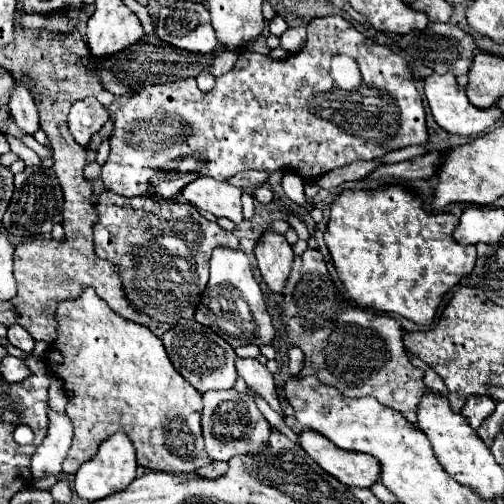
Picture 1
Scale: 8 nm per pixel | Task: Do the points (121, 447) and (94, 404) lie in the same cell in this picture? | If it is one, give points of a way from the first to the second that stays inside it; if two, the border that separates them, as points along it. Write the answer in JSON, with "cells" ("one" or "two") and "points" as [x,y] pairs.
{"cells":"two","points":[[75,476],[78,469],[84,463],[94,459],[100,445],[117,432],[124,432],[132,442],[138,465]]}

